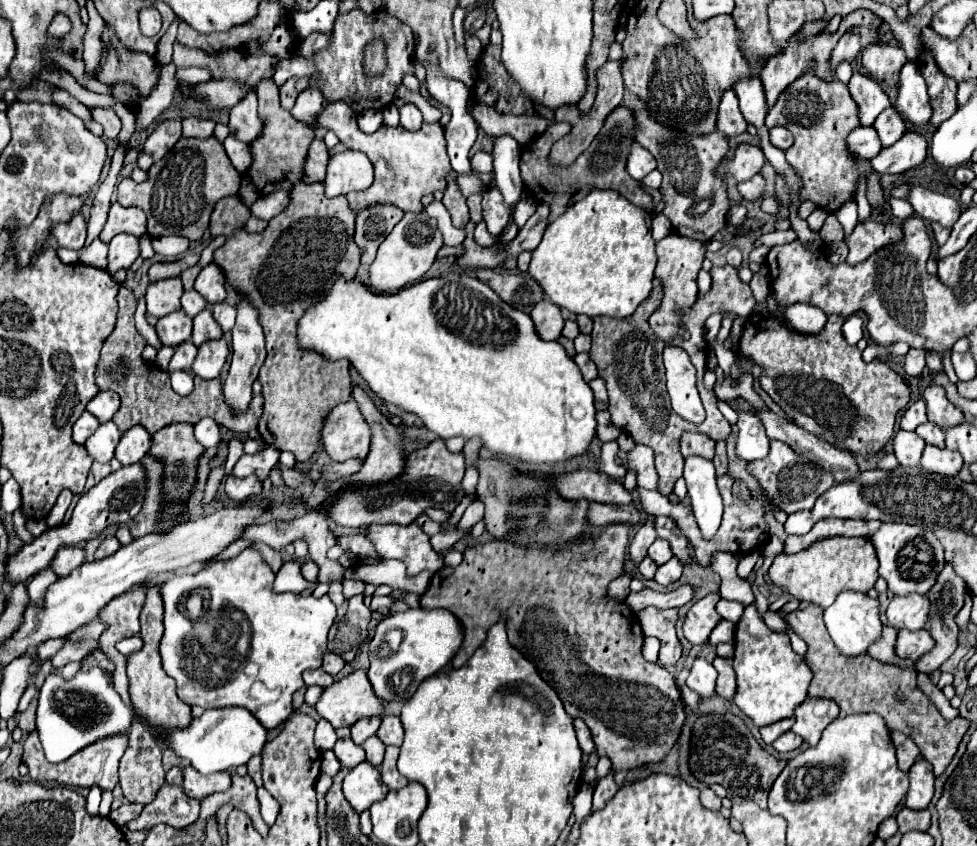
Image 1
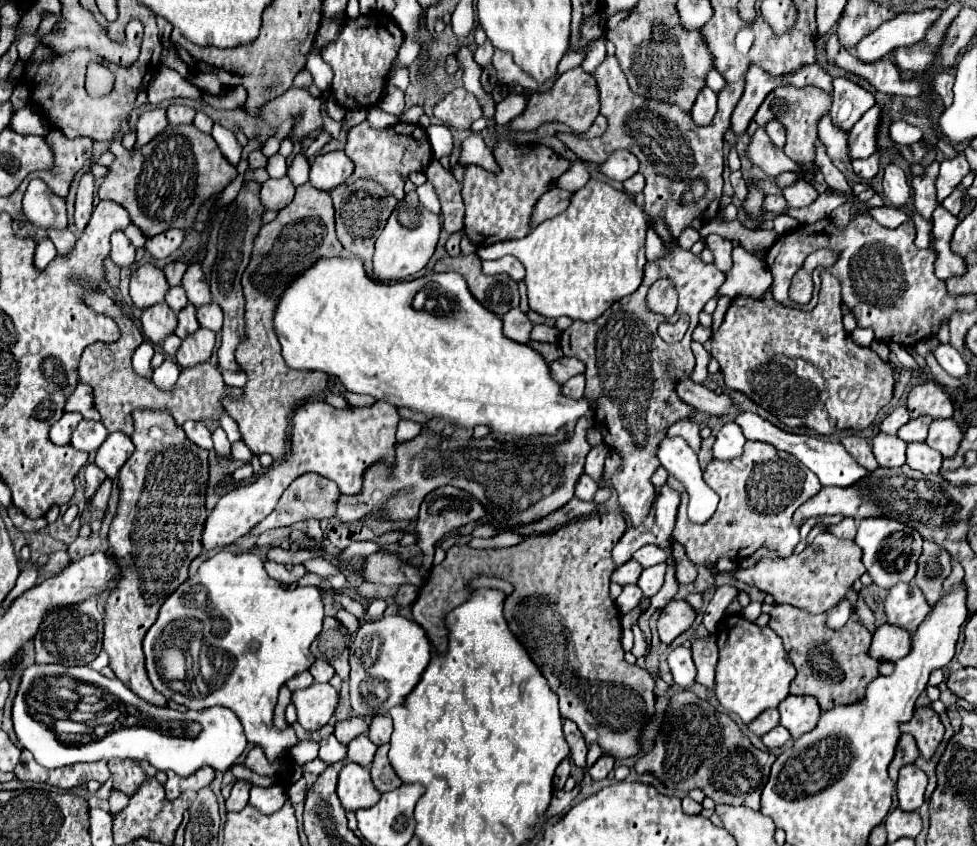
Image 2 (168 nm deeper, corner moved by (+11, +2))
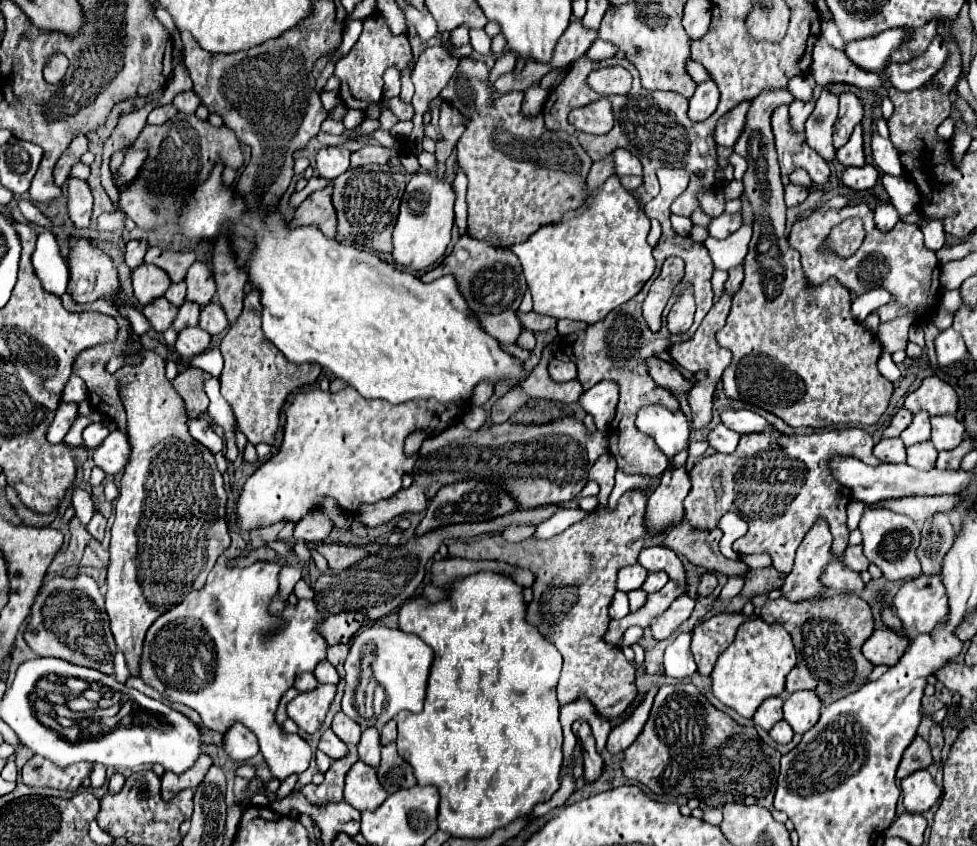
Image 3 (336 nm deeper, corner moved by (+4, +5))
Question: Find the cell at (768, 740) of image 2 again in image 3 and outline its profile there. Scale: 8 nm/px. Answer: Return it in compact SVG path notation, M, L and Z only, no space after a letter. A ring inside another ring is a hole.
M780 721L780 723L776 723L776 725L770 729L770 737L772 737L776 743L790 743L792 737L794 737L794 731L792 731L792 727L790 727L786 721Z

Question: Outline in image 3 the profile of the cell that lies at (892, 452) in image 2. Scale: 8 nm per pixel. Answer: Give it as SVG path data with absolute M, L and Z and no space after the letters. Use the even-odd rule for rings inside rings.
M882 439L874 445L874 455L882 463L906 463L906 447L904 443L896 439Z

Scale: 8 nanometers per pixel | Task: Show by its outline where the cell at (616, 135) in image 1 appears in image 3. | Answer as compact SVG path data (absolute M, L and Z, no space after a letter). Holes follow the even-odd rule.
M598 99L594 103L572 110L568 121L577 130L594 135L604 135L614 125L612 105L608 99Z

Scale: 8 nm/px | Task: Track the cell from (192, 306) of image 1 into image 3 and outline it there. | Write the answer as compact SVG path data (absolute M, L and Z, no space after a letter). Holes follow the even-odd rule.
M184 281L174 283L172 287L168 287L168 291L164 293L164 297L166 297L172 305L180 307L180 303L184 303L184 299L186 299L186 283L184 283Z

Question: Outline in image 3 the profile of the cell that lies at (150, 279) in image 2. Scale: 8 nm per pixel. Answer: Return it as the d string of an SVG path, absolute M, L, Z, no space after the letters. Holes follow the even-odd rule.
M144 263L132 271L132 285L134 285L134 297L144 307L152 299L158 299L166 293L166 289L170 287L170 279L168 273L164 273L160 267Z

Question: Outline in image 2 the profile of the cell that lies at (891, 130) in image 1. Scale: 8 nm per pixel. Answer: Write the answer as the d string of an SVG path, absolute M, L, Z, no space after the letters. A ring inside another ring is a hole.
M875 104L865 116L849 130L851 158L869 158L877 152L877 134L881 124L881 106Z

